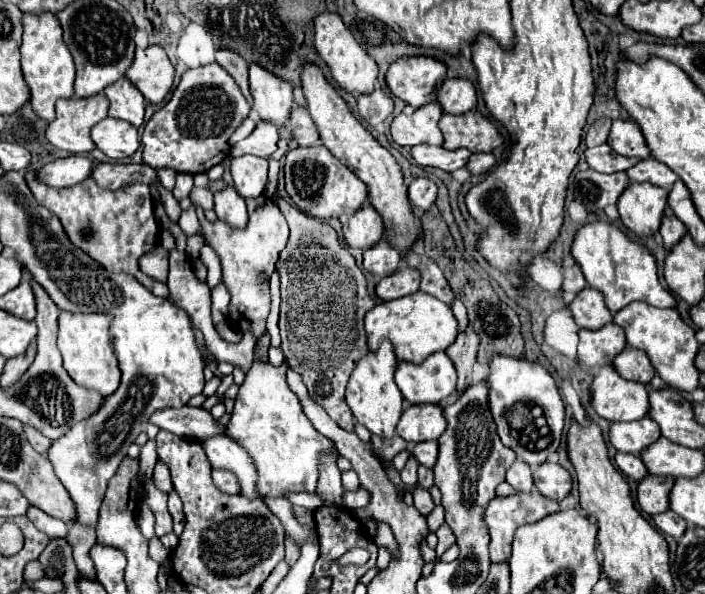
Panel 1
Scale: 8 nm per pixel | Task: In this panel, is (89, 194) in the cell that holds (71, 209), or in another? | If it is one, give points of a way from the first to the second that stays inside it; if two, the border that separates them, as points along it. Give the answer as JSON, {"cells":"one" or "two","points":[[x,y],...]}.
{"cells":"one","points":[[75,196]]}

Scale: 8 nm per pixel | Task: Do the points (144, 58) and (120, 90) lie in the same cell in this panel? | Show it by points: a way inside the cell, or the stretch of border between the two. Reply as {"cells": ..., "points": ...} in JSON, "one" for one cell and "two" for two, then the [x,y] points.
{"cells":"two","points":[[126,76],[141,91],[147,103]]}

